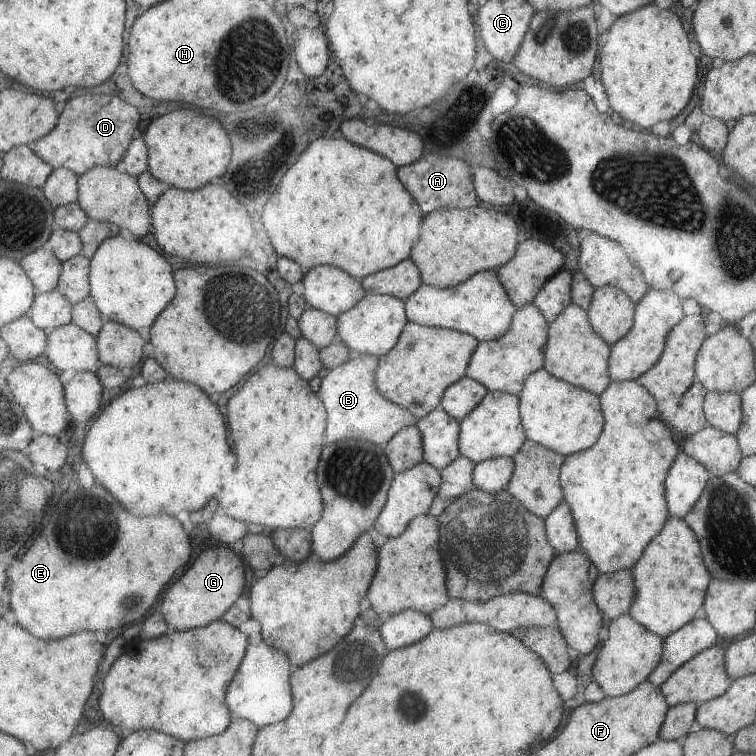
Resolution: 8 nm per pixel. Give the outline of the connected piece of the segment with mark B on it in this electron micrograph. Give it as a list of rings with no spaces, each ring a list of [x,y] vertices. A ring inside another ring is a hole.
[[[356,353],[348,362],[332,369],[321,379],[319,398],[327,410],[327,444],[343,438],[373,442],[384,449],[403,428],[418,425],[419,419],[403,406],[390,402],[379,392],[377,374],[380,358],[368,353]]]

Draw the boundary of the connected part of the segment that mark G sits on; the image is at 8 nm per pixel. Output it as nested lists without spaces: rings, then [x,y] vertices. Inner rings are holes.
[[[214,546],[202,552],[187,572],[168,588],[163,602],[158,606],[157,610],[169,624],[168,632],[202,628],[223,619],[245,590],[245,568],[243,557],[233,548]]]

